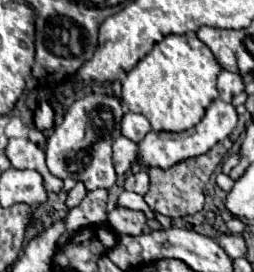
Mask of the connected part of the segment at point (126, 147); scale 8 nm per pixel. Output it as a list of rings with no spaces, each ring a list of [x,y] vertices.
[[[120,136],[120,138],[114,140],[112,160],[114,160],[114,168],[116,168],[118,176],[126,174],[132,168],[132,164],[136,162],[136,154],[138,154],[136,142],[128,140],[126,136]]]

